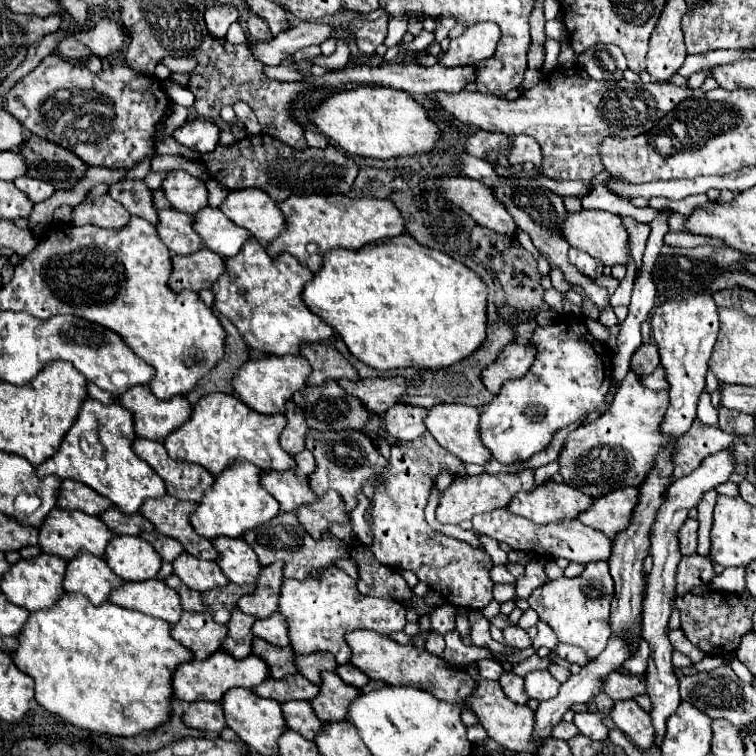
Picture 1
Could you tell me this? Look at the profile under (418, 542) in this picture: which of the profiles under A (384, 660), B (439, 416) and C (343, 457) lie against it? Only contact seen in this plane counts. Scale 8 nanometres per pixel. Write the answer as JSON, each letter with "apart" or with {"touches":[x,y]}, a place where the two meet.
{"A":"apart","B":{"touches":[444,447]},"C":{"touches":[380,472]}}

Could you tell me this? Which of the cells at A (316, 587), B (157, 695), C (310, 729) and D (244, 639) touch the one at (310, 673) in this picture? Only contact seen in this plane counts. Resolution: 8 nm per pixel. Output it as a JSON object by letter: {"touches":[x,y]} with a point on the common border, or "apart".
{"A":{"touches":[321,651]},"B":"apart","C":"apart","D":"apart"}

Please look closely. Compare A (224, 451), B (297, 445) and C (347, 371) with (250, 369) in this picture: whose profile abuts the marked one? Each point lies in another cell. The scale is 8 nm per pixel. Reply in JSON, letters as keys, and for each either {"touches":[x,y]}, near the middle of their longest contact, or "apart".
{"A":{"touches":[254,409]},"B":{"touches":[284,405]},"C":{"touches":[310,366]}}

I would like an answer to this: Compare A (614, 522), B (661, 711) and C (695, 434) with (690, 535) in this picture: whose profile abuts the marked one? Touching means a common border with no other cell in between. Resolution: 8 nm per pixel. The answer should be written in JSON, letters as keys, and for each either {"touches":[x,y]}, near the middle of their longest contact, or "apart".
{"A":"apart","B":{"touches":[677,537]},"C":"apart"}

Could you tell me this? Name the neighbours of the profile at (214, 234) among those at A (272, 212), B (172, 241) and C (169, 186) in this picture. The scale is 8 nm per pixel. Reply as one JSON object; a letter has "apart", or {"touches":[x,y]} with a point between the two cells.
{"A":{"touches":[235,223]},"B":{"touches":[196,232]},"C":{"touches":[200,210]}}

